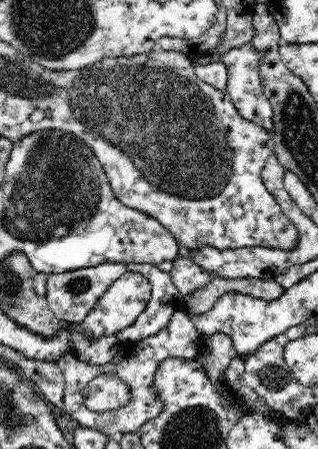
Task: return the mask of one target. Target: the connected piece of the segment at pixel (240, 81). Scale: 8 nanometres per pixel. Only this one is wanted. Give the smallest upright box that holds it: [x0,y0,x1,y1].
[218,42,273,136]

